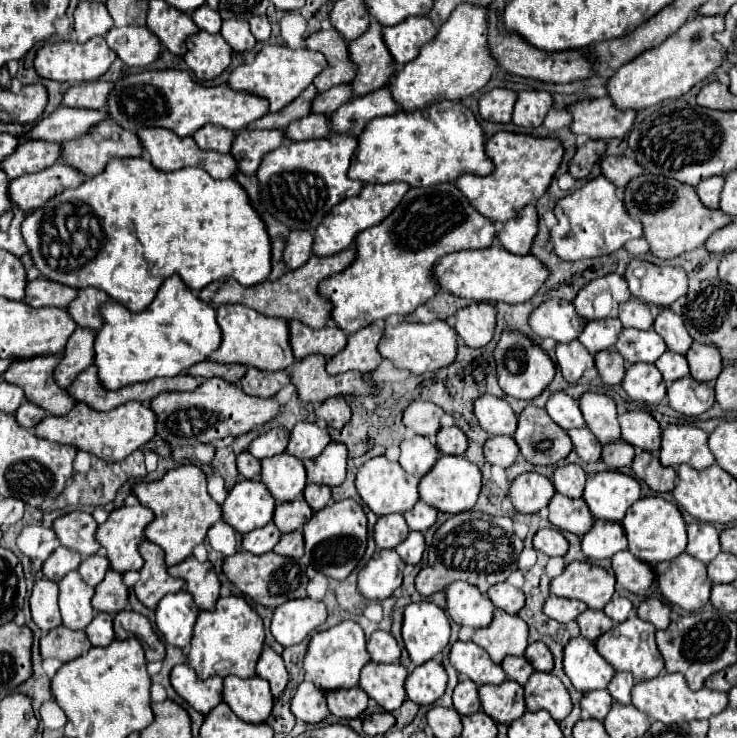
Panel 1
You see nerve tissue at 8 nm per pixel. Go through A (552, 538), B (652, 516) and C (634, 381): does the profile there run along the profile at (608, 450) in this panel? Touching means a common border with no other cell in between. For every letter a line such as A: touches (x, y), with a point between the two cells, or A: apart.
A: apart
B: apart
C: apart

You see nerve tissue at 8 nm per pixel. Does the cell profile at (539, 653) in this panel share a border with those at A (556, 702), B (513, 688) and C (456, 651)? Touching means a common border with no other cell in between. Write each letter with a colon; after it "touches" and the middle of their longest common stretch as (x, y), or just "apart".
A: touches (543, 671)
B: apart
C: apart

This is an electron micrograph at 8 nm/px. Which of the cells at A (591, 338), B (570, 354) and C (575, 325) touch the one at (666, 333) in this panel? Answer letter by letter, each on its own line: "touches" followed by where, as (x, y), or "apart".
A: apart
B: apart
C: apart

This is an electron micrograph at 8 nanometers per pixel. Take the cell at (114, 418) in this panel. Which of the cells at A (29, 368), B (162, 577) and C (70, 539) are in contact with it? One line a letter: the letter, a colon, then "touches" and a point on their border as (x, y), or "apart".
A: touches (62, 414)
B: apart
C: apart

